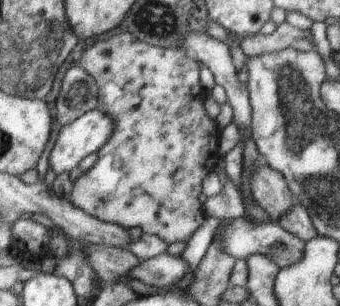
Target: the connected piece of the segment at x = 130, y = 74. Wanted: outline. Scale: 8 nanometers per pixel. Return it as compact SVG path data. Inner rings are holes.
M125 31L84 50L77 63L96 80L105 102L101 106L114 118L114 132L97 151L94 164L82 172L72 186L67 200L97 220L126 229L137 226L143 233L157 235L168 245L186 241L195 234L206 216L201 196L205 180L213 176L221 160L221 129L209 116L210 92L201 88L200 60L173 47L161 48L137 40Z

